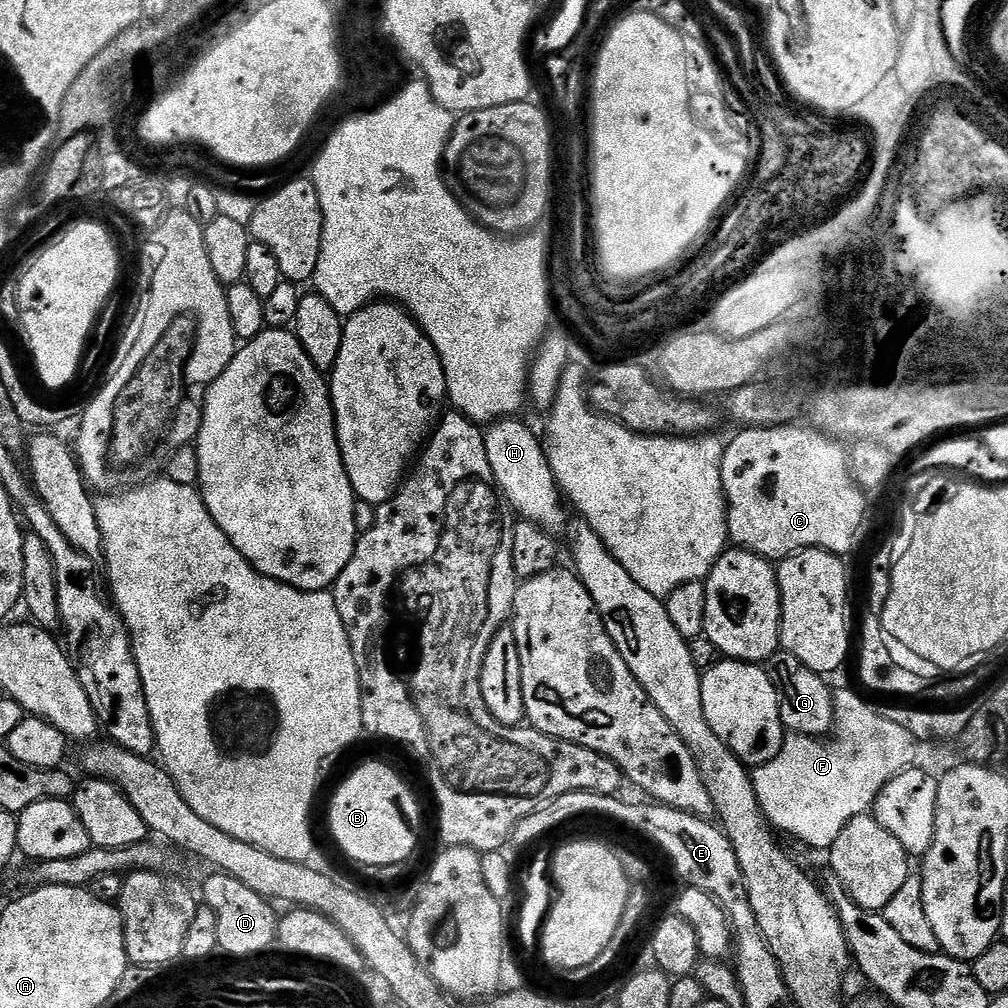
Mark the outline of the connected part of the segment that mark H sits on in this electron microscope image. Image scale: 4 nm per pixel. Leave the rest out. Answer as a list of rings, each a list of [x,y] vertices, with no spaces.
[[[505,418],[487,425],[483,433],[484,445],[486,446],[486,458],[490,462],[492,477],[496,479],[496,487],[503,499],[513,508],[520,512],[519,519],[536,524],[541,531],[549,534],[563,533],[566,528],[564,520],[564,510],[562,504],[562,493],[556,487],[556,479],[548,465],[548,456],[544,453],[544,446],[539,435],[536,436],[520,421],[520,418]]]

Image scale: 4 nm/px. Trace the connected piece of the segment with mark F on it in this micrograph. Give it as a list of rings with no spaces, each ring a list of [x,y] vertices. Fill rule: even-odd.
[[[836,688],[832,697],[836,711],[835,725],[827,738],[785,735],[782,750],[770,762],[751,769],[750,775],[758,806],[777,833],[785,832],[812,848],[827,850],[854,818],[871,813],[882,786],[917,763],[918,742],[910,730],[890,722],[883,711],[871,708],[862,697],[848,688]]]

